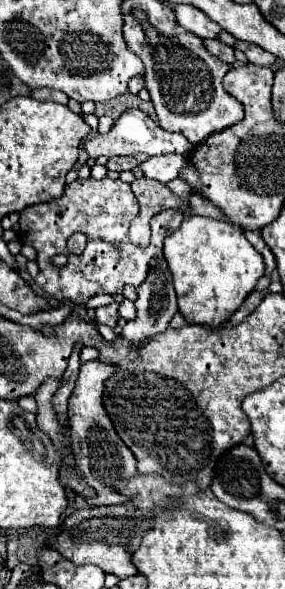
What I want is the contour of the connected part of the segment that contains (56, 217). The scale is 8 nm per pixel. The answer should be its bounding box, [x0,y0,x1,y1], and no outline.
[19,176,185,304]

